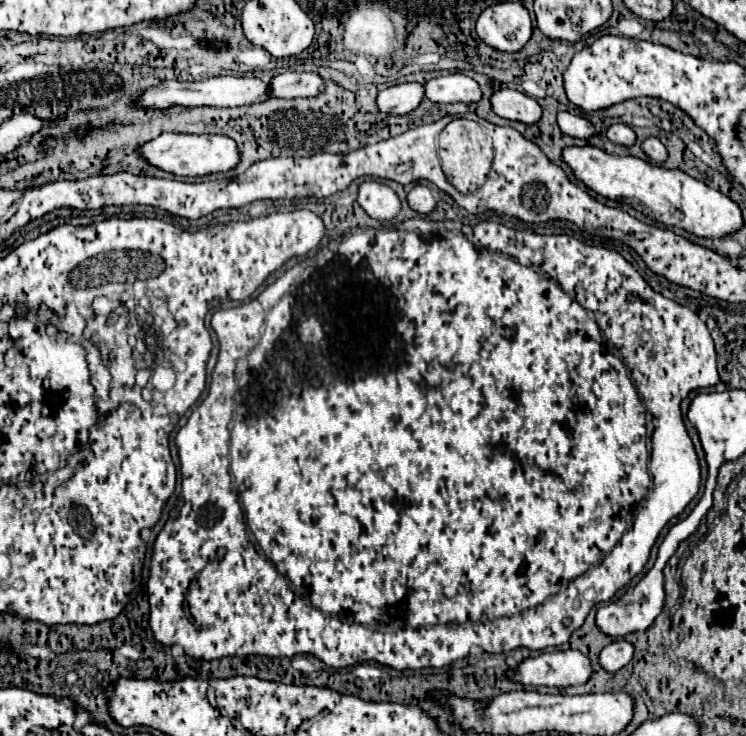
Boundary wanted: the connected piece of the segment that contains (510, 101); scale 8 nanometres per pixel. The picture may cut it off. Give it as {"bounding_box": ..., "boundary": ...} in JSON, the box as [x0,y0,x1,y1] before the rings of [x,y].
{"bounding_box":[490,90,542,124],"boundary":[[[498,90],[490,96],[490,104],[492,110],[500,116],[500,118],[508,118],[508,120],[518,120],[524,124],[534,124],[540,120],[542,108],[538,106],[536,100],[532,100],[530,96],[516,92],[516,90]]]}

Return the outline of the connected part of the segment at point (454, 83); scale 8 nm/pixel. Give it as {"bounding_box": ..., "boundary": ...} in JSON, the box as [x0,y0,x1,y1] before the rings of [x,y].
{"bounding_box":[424,72,482,102],"boundary":[[[456,72],[456,74],[448,74],[448,76],[440,76],[434,80],[428,80],[424,84],[426,90],[426,98],[430,102],[478,102],[482,98],[480,86],[476,80]]]}

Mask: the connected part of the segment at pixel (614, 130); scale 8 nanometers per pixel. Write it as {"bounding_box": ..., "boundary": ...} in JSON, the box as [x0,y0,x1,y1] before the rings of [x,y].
{"bounding_box":[606,124,636,146],"boundary":[[[612,124],[606,132],[608,140],[614,142],[614,144],[622,144],[622,146],[632,146],[634,140],[636,140],[636,134],[632,132],[630,126],[626,124]]]}

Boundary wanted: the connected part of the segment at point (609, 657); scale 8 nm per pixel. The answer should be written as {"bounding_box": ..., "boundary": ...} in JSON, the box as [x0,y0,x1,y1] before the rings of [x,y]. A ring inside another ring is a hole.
{"bounding_box":[600,640,634,672],"boundary":[[[614,640],[600,652],[600,666],[608,672],[618,672],[634,656],[634,646],[626,640]]]}

